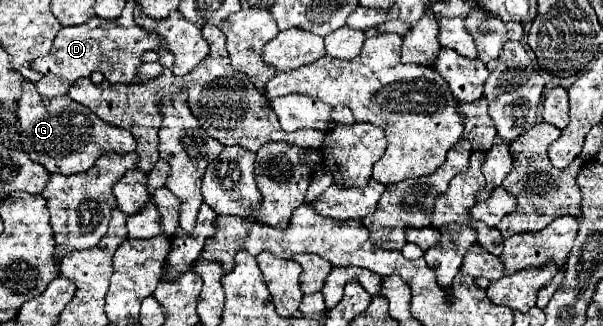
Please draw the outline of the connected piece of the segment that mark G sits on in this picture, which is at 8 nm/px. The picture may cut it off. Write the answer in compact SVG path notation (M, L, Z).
M25 82L23 94L17 108L19 118L19 138L27 156L43 164L51 174L79 174L93 166L97 156L113 150L113 152L133 152L135 138L123 128L115 128L101 118L97 118L89 108L71 100L67 94L59 98L45 98L35 90L35 84Z

